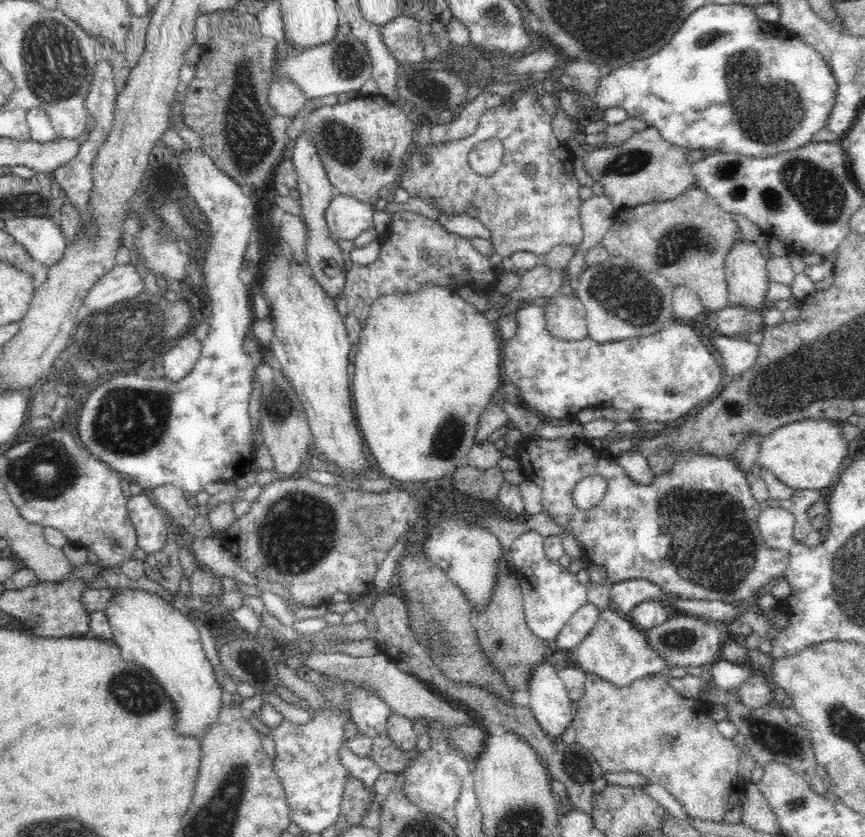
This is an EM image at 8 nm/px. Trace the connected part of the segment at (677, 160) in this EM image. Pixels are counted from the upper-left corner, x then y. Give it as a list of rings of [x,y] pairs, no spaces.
[[[654,127],[636,132],[622,144],[614,146],[601,145],[593,147],[590,151],[584,152],[584,168],[594,182],[600,182],[604,187],[604,194],[612,201],[616,208],[635,207],[636,205],[646,204],[649,202],[662,202],[680,196],[686,192],[687,187],[696,185],[695,173],[691,171],[692,162],[688,160],[686,154],[690,152],[689,148],[679,147],[670,144],[660,135],[660,131]]]

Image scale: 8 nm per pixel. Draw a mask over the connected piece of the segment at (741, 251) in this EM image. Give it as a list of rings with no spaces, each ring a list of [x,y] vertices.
[[[738,238],[725,256],[728,306],[762,311],[769,284],[766,265],[767,259],[758,245]]]

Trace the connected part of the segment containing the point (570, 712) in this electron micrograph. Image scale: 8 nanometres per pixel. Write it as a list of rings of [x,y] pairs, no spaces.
[[[550,660],[536,665],[527,688],[529,707],[540,726],[549,734],[560,738],[575,717],[575,704],[558,676],[558,668]]]

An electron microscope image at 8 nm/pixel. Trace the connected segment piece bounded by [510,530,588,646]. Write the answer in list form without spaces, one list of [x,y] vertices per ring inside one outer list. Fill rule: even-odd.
[[[527,530],[513,541],[510,549],[513,562],[512,571],[521,588],[527,625],[536,637],[544,640],[550,646],[558,636],[561,628],[568,622],[568,619],[578,608],[582,608],[584,604],[588,603],[588,587],[578,581],[576,574],[568,571],[568,566],[564,567],[558,561],[550,561],[546,557],[546,553],[544,553],[545,546],[542,543],[543,540],[544,537],[537,531]]]

